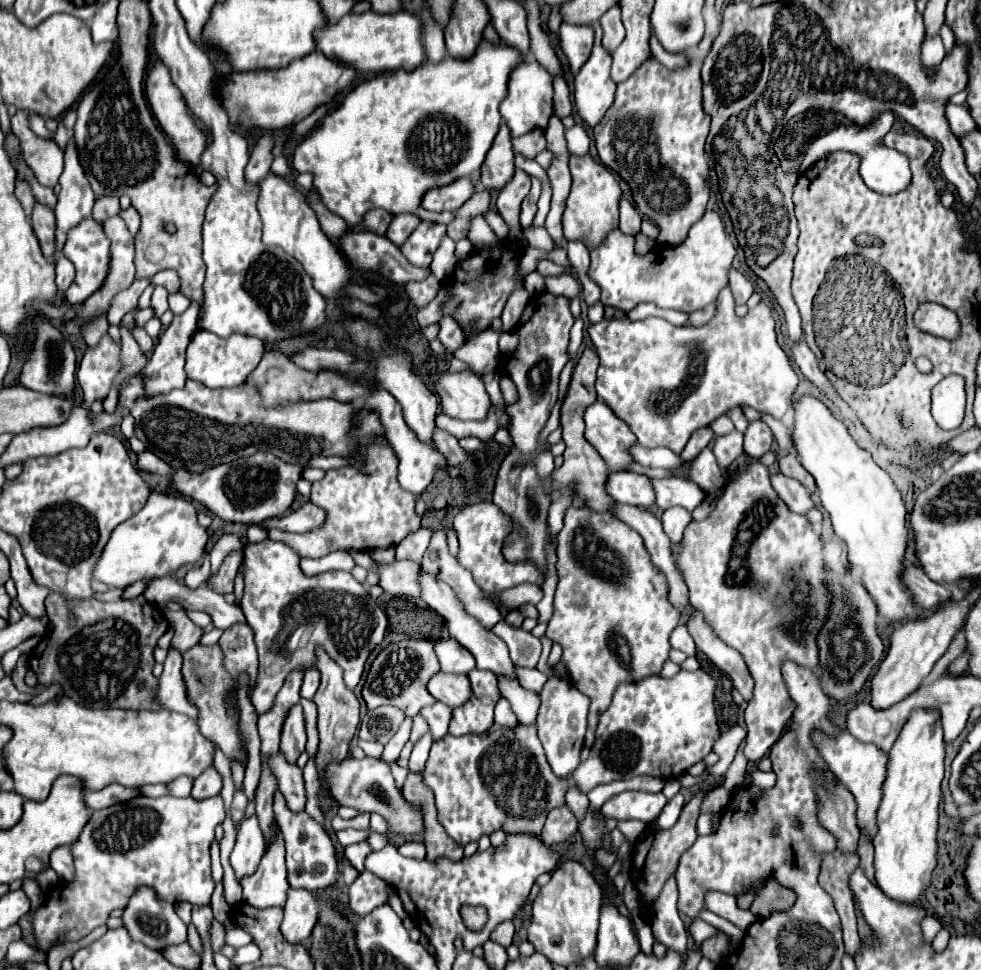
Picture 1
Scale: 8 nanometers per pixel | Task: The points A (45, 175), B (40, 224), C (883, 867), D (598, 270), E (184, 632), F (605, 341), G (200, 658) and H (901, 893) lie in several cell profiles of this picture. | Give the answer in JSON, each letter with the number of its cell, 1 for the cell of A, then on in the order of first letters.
{"A":1,"B":2,"C":3,"D":4,"E":5,"F":6,"G":7,"H":3}

